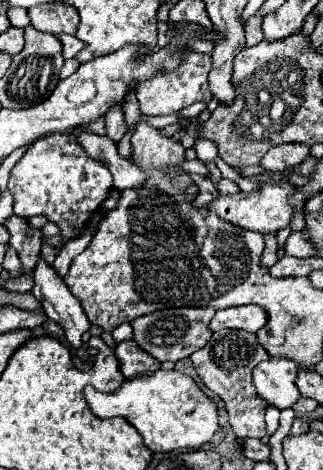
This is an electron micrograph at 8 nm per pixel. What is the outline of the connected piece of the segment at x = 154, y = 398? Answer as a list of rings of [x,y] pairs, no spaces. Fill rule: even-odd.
[[[162,371],[134,377],[124,381],[112,393],[98,393],[88,387],[86,401],[100,419],[124,417],[142,435],[144,445],[150,451],[174,451],[174,449],[198,449],[212,439],[218,431],[218,409],[212,399],[194,383],[192,377],[180,371]]]

